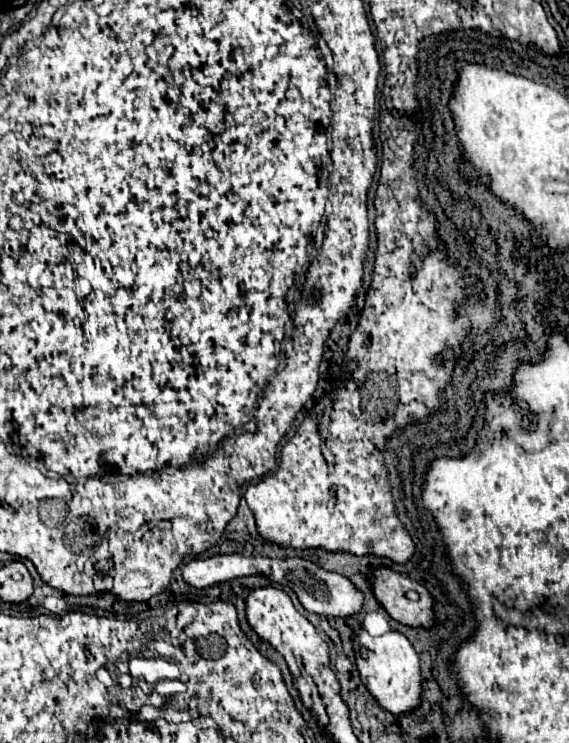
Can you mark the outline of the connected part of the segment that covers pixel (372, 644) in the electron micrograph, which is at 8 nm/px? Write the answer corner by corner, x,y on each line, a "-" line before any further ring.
361,627
357,629
355,649
357,649
357,669
361,673
361,681
383,709
387,709
395,717
401,717
401,715
409,715
413,709
421,705
423,699
421,659
415,647
411,645
411,641
403,633
389,631
381,637
371,637

